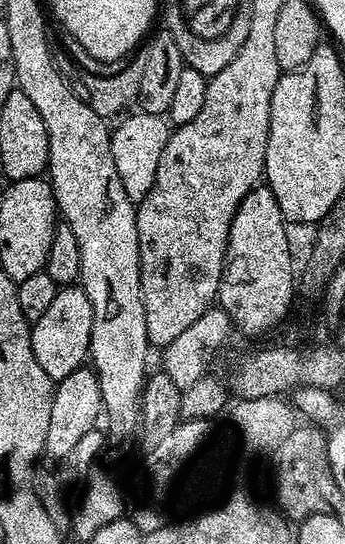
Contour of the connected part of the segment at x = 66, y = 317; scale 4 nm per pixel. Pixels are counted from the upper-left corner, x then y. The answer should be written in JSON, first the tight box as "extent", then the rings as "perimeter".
{"extent":[32,285,92,381],"perimeter":[[[64,285],[59,288],[54,301],[46,308],[46,313],[32,324],[32,344],[34,357],[42,369],[46,369],[53,381],[70,376],[75,370],[83,368],[89,358],[88,346],[92,332],[92,306],[83,287]]]}

